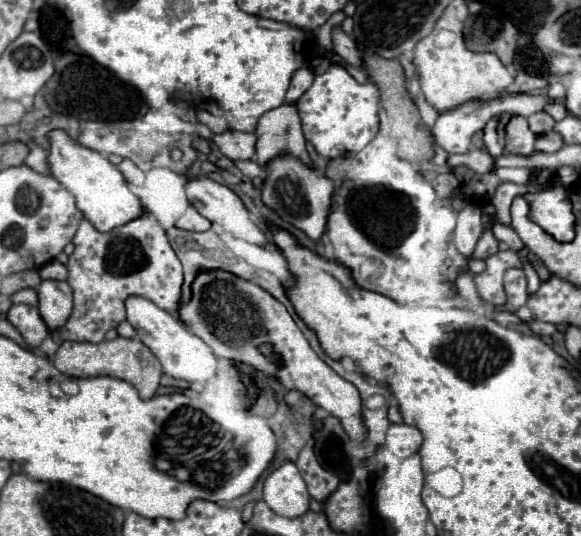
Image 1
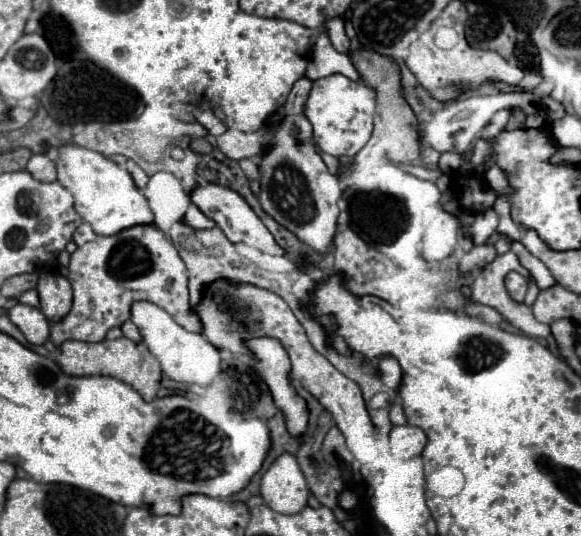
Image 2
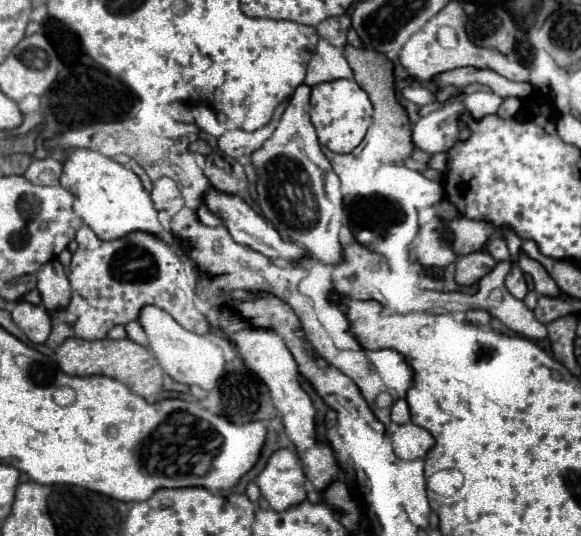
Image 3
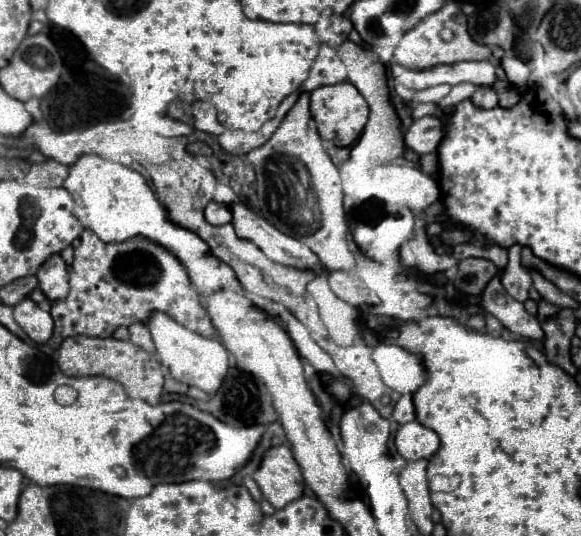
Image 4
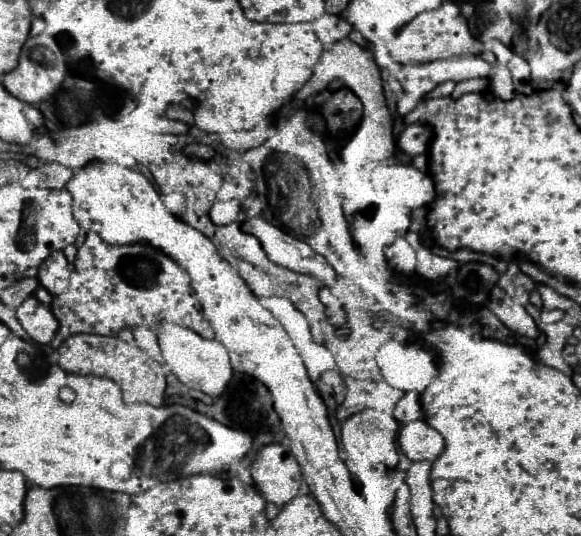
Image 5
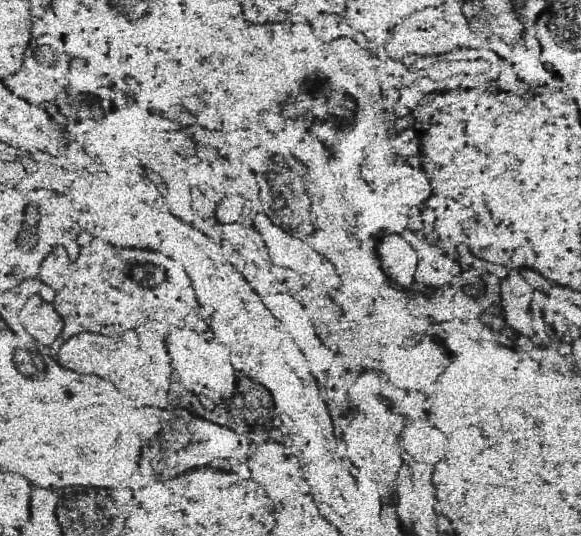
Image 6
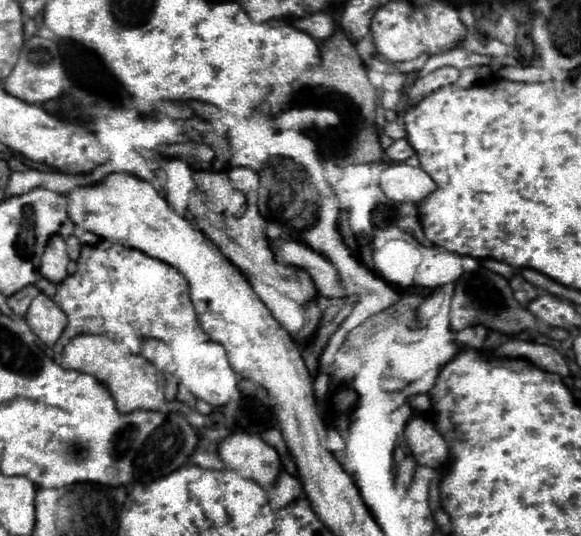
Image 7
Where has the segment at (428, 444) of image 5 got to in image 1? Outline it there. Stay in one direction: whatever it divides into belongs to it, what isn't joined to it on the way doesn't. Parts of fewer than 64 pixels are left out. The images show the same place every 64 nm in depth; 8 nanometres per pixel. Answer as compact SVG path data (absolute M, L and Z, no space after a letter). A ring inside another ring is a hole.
M390 424L386 432L386 448L394 456L408 458L418 452L420 444L422 444L422 434L418 428L408 424Z

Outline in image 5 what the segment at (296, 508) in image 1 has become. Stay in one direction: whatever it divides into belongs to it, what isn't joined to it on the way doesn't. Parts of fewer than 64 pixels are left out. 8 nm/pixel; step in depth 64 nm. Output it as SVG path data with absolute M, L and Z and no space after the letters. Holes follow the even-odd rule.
M268 444L260 450L252 476L266 502L284 506L302 488L302 472L284 444Z

